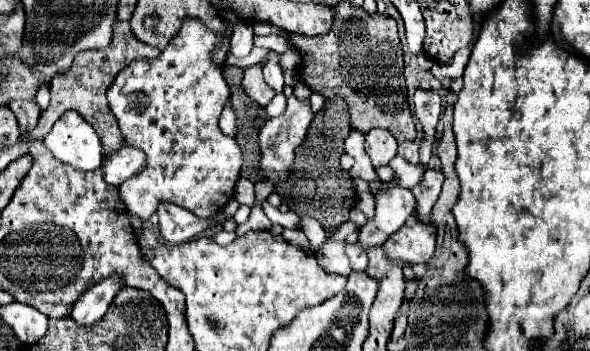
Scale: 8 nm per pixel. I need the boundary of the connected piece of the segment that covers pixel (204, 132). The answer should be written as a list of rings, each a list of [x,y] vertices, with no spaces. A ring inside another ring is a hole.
[[[187,18],[181,26],[181,32],[169,42],[159,58],[129,64],[123,72],[119,72],[107,92],[109,108],[117,118],[123,142],[131,148],[141,148],[147,156],[145,168],[119,186],[119,196],[125,202],[127,210],[131,214],[137,214],[143,222],[147,222],[157,212],[159,202],[177,204],[195,216],[209,218],[233,198],[235,184],[243,166],[243,156],[235,138],[225,136],[217,124],[221,110],[231,96],[221,68],[211,60],[211,50],[217,48],[221,40],[223,36],[205,28],[197,18]]]

